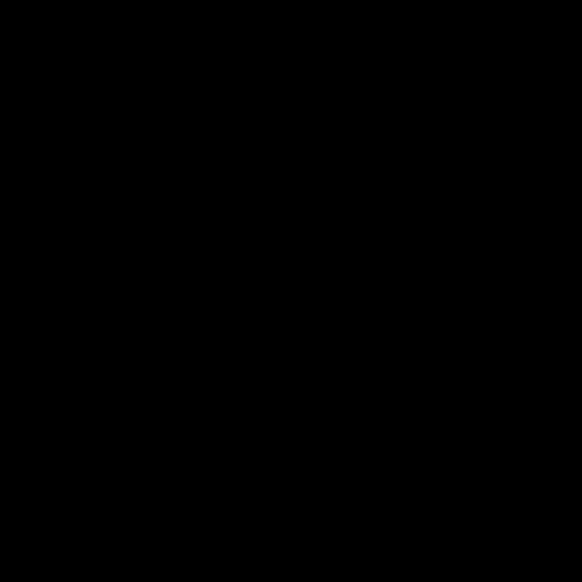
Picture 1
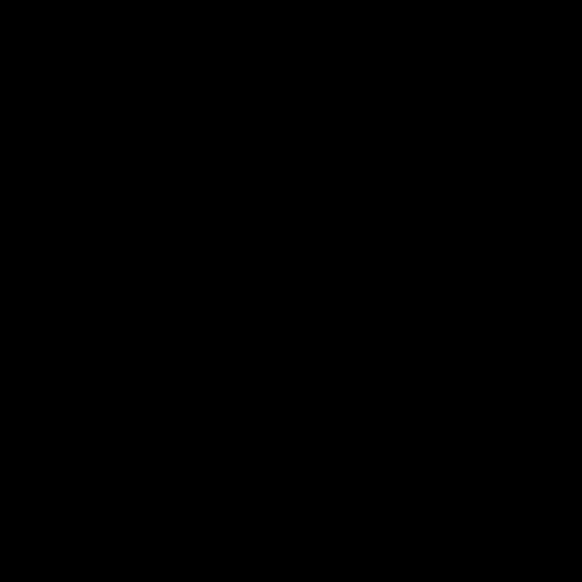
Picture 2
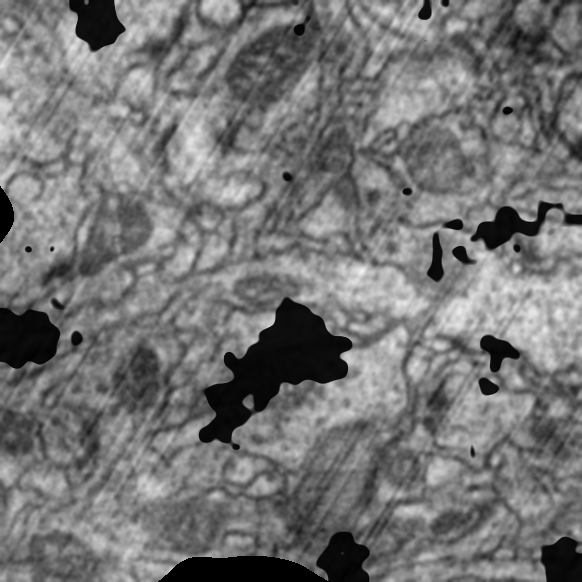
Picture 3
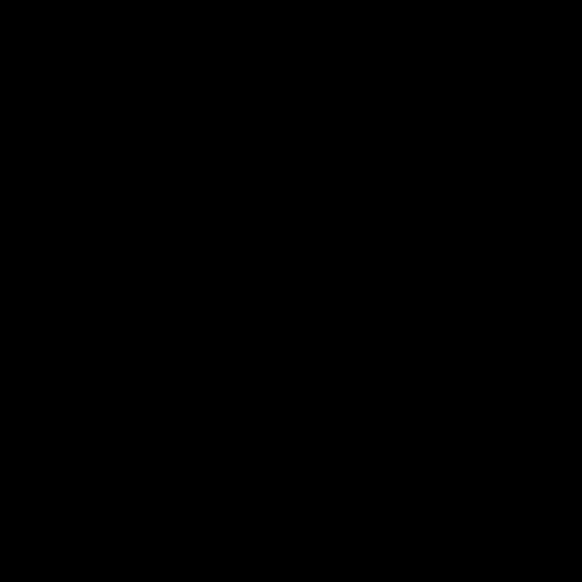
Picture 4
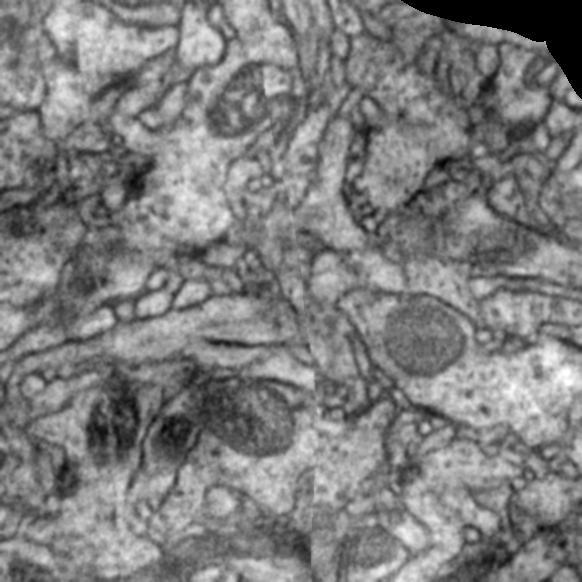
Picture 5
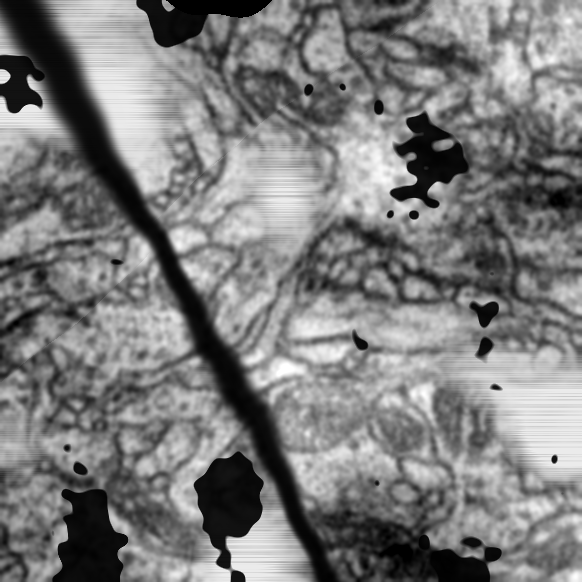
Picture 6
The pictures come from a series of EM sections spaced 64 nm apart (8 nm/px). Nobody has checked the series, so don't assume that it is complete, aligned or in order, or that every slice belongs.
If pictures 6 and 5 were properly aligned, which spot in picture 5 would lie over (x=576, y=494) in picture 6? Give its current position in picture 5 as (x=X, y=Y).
(x=9, y=523)

